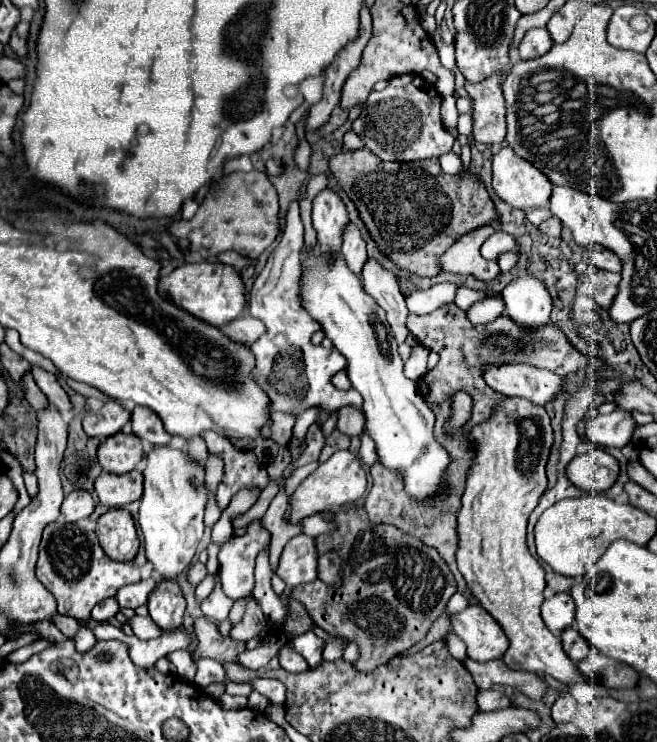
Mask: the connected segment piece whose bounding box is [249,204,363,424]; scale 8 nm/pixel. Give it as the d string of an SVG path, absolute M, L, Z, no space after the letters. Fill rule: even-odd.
M291 204L283 238L275 252L269 256L251 290L251 316L259 318L267 326L265 336L261 336L251 346L251 352L255 354L255 370L251 376L255 382L259 382L259 386L263 386L263 392L271 396L271 412L279 410L299 416L309 408L317 408L317 424L323 424L333 410L339 410L347 404L361 406L363 398L357 390L337 390L331 384L331 376L339 370L345 370L347 360L333 348L311 344L311 336L319 330L319 322L307 314L299 298L303 234L305 232L299 218L299 204Z

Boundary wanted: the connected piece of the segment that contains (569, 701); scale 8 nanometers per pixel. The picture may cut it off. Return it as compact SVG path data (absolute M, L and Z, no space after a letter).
M561 694L561 698L557 698L557 702L553 704L551 716L555 722L571 722L575 708L577 708L575 698L571 694Z

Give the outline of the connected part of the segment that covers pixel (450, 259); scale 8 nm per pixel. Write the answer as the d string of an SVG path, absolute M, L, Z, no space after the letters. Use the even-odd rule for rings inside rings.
M481 226L463 238L459 238L445 254L439 256L439 268L441 272L453 272L453 274L471 274L483 282L491 282L499 276L497 262L485 262L481 258L479 248L481 244L493 234L493 226Z

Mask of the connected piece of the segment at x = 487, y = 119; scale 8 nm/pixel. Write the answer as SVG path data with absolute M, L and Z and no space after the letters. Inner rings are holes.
M499 74L479 82L479 84L471 84L467 82L465 88L473 100L473 136L477 142L481 144L499 144L505 140L505 100L503 100L503 92L501 92L501 78Z

